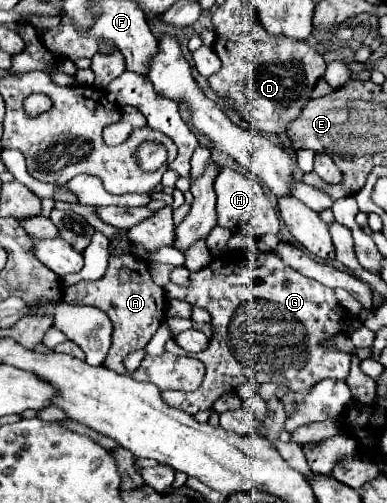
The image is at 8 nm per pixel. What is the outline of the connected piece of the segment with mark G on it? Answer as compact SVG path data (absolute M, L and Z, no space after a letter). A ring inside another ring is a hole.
M254 249L254 263L244 264L244 255L242 252L237 252L236 258L228 256L228 258L217 259L214 265L212 263L200 271L191 272L190 285L186 287L176 285L171 281L164 287L164 291L170 299L186 299L188 303L204 307L212 315L212 331L214 331L208 347L200 353L186 353L176 343L176 339L168 339L166 351L175 355L192 355L192 357L200 359L206 367L206 377L196 391L192 391L192 393L164 391L162 393L162 399L170 407L186 411L190 415L196 415L198 411L204 411L204 409L212 409L212 405L218 397L222 397L226 393L234 393L250 377L254 377L258 383L268 383L268 381L284 383L292 391L304 391L326 377L332 377L332 379L348 377L350 353L342 353L342 351L330 349L326 345L326 339L340 333L340 321L346 319L346 315L342 315L344 309L340 307L340 303L334 297L334 289L324 287L322 283L300 275L292 267L286 267L282 263L282 259L278 259L278 255L264 253L260 249ZM209 269L214 269L214 277L209 277ZM240 303L242 303L242 313L246 311L246 315L250 315L250 323L238 323L240 327L234 327L234 333L232 333L232 331L228 331L228 325L230 325L236 309L240 309Z

